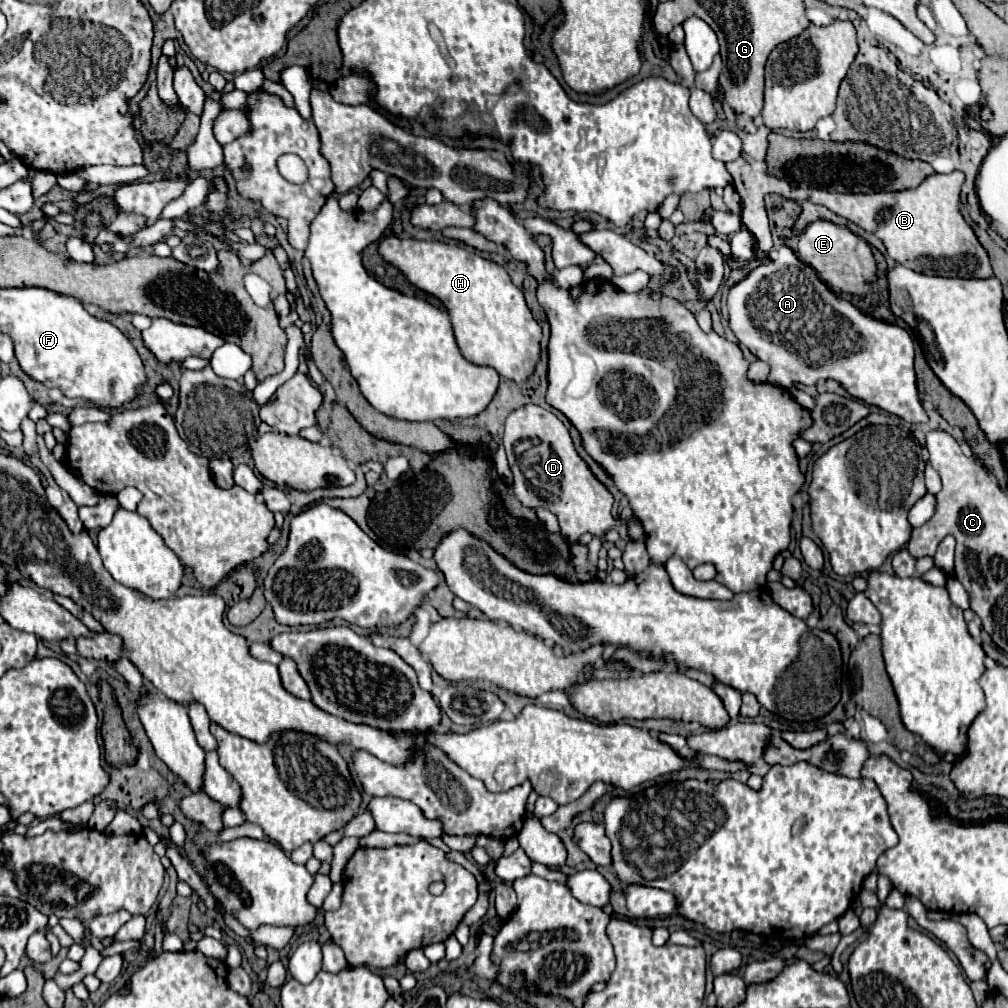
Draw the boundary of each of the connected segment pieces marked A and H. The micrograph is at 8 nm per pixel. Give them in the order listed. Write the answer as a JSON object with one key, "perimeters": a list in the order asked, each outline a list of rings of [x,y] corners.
{"perimeters":[[[[782,249],[780,263],[768,261],[754,269],[742,283],[730,289],[728,293],[730,309],[730,329],[742,345],[746,345],[758,359],[766,361],[772,367],[768,377],[770,383],[790,387],[792,383],[816,385],[820,379],[836,379],[846,387],[846,391],[868,403],[876,405],[892,415],[902,417],[910,423],[926,423],[928,415],[922,409],[916,387],[914,369],[914,341],[906,329],[898,325],[880,323],[864,313],[860,313],[850,301],[844,301],[822,283],[812,267],[802,263],[792,249]]],[[[388,235],[386,239],[382,239],[378,251],[388,263],[396,265],[408,277],[408,281],[412,285],[438,297],[444,303],[444,307],[448,309],[452,327],[454,327],[458,347],[468,361],[472,361],[476,365],[492,367],[498,371],[500,377],[506,377],[506,379],[512,379],[518,383],[530,377],[530,373],[534,371],[538,357],[540,357],[542,329],[532,319],[532,313],[524,301],[524,293],[512,283],[510,275],[506,273],[506,269],[502,265],[498,265],[490,259],[484,259],[472,251],[466,251],[464,247],[458,247],[458,245],[450,245],[450,243],[442,243],[442,241],[398,239],[396,235]]]]}

